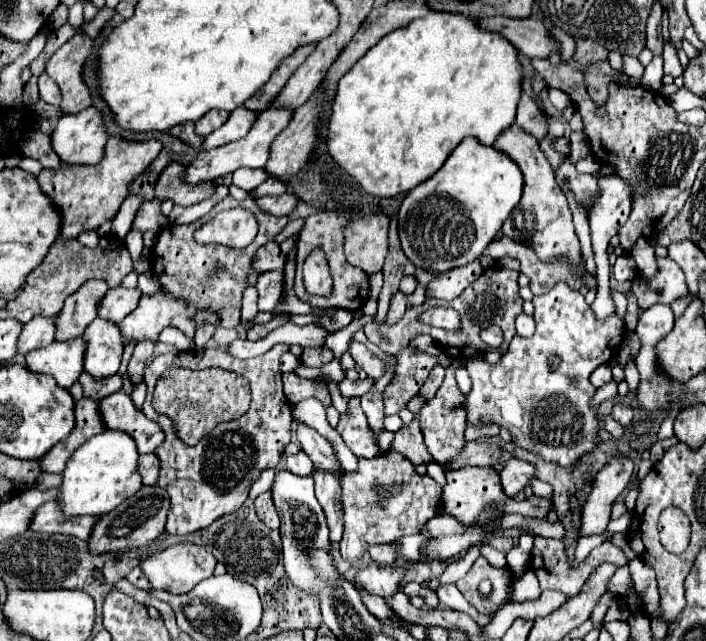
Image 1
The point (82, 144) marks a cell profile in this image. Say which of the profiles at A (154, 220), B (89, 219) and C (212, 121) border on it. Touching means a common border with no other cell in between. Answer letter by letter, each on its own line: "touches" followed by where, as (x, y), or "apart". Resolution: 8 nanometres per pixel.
A: apart
B: touches (90, 164)
C: apart

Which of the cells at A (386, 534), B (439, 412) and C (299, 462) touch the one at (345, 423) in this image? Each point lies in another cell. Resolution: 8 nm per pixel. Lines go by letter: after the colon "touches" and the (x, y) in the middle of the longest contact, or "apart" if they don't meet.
A: touches (369, 457)
B: apart
C: apart

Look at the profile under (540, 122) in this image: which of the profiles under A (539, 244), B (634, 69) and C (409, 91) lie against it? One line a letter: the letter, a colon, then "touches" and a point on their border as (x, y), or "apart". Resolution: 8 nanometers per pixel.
A: touches (526, 132)
B: apart
C: touches (516, 107)

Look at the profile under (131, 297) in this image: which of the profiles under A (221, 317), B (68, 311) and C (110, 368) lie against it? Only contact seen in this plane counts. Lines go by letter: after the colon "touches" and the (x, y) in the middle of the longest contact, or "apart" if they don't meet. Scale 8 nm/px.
A: touches (132, 311)
B: touches (101, 300)
C: touches (108, 319)

